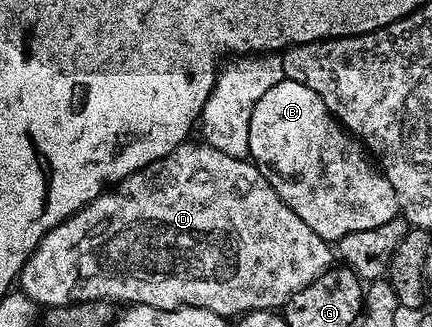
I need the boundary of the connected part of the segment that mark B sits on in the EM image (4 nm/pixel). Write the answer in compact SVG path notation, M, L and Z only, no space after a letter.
M284 78L281 84L273 84L273 88L257 100L257 108L253 108L253 116L249 119L247 152L261 176L269 180L273 192L277 192L277 196L281 196L281 200L285 200L285 204L289 204L289 208L322 238L337 240L349 236L349 232L381 228L381 224L387 224L400 213L401 207L389 180L369 157L363 143L335 121L329 108L325 108L325 100L321 100L313 88L297 84L297 80Z

